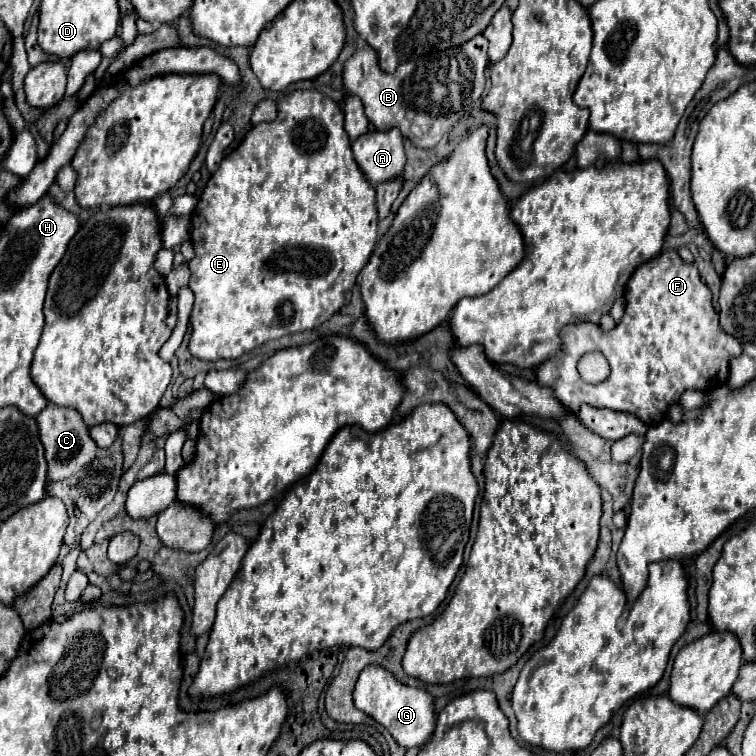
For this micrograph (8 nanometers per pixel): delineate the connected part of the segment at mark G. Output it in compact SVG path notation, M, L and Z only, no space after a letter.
M368 666L364 668L364 672L360 672L360 678L354 688L354 704L358 710L366 712L376 722L380 722L384 728L388 728L394 740L404 748L426 744L436 726L434 698L422 688L402 684L386 668L380 668L380 666Z

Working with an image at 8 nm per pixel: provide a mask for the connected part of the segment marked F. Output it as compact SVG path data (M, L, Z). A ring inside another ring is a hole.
M676 250L662 252L656 258L644 262L640 268L636 268L636 272L632 274L632 278L626 286L624 316L610 332L598 330L598 324L578 322L578 324L570 324L568 328L564 328L562 340L564 340L564 350L558 356L542 362L536 368L538 382L544 386L550 386L556 392L556 396L574 412L582 404L590 404L594 408L610 408L610 410L618 410L618 412L628 412L628 414L644 420L644 424L648 424L648 426L660 424L666 418L668 408L672 404L676 404L686 390L690 390L690 388L714 390L714 388L722 386L728 378L730 360L734 356L738 356L742 350L740 342L736 338L722 332L722 328L718 324L718 312L712 306L712 294L710 294L708 286L702 282L696 264L684 262ZM592 350L604 352L604 356L608 358L610 368L612 368L610 378L600 384L582 382L582 378L576 370L580 356L586 352L592 352Z

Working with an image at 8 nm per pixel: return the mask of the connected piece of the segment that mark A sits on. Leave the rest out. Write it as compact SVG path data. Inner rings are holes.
M396 128L388 132L376 130L360 136L352 142L352 152L364 178L372 186L400 178L404 172L404 138Z

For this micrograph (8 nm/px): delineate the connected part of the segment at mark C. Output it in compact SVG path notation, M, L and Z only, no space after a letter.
M48 404L36 418L40 440L44 444L44 456L48 462L48 480L66 480L74 476L80 468L88 466L96 456L96 444L88 434L88 428L84 426L80 414L74 408L62 408L56 404Z

